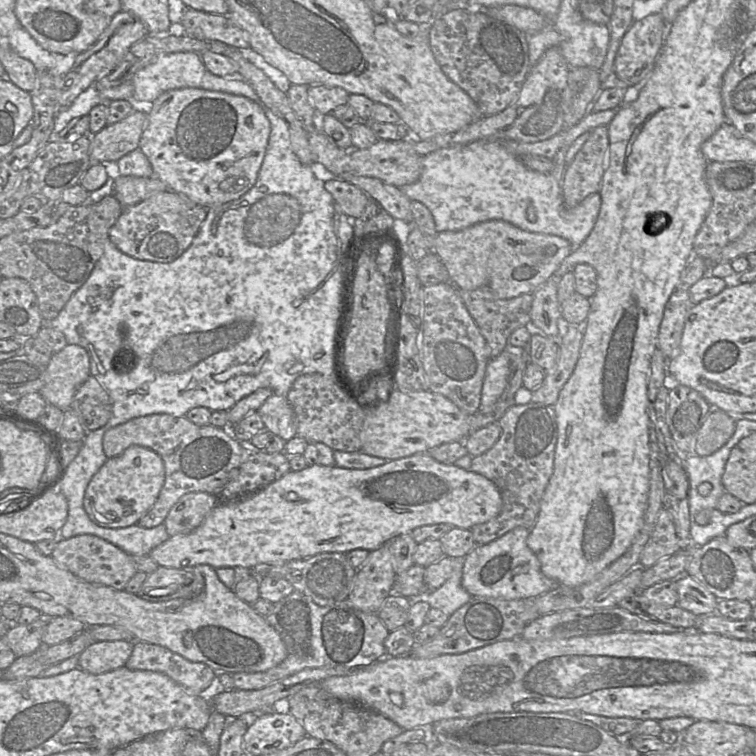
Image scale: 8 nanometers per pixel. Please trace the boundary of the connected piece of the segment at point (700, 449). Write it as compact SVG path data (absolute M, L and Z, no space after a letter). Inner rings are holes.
M712 408L696 435L693 453L708 456L724 446L734 434L736 417L723 410Z

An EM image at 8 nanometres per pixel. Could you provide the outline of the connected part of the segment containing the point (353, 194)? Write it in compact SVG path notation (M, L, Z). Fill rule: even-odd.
M338 178L325 181L324 187L332 195L339 212L349 218L362 216L370 199L363 190Z

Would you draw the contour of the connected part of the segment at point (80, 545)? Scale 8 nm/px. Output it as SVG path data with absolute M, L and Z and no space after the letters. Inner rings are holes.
M80 534L59 541L51 557L62 568L89 583L101 584L124 590L127 582L135 575L137 569L126 553L116 545L92 534Z

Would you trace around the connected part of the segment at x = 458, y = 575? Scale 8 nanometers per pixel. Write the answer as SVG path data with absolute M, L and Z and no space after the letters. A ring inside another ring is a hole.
M451 557L451 560L450 577L439 588L425 594L425 601L432 608L440 609L448 616L472 599L471 594L462 586L465 557Z

